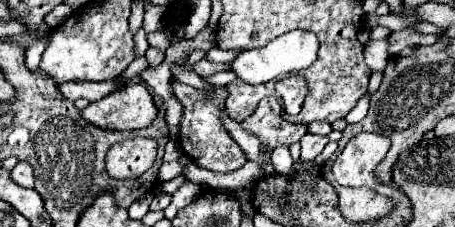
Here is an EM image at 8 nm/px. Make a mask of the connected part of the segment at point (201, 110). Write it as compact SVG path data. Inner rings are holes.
M173 81L173 89L175 89L175 97L183 105L183 117L179 127L179 145L183 153L187 153L199 167L219 171L219 173L227 173L241 167L247 161L247 157L239 149L239 145L229 137L227 129L219 121L219 109L223 108L228 95L227 87L216 85L214 92L205 93L185 83Z

